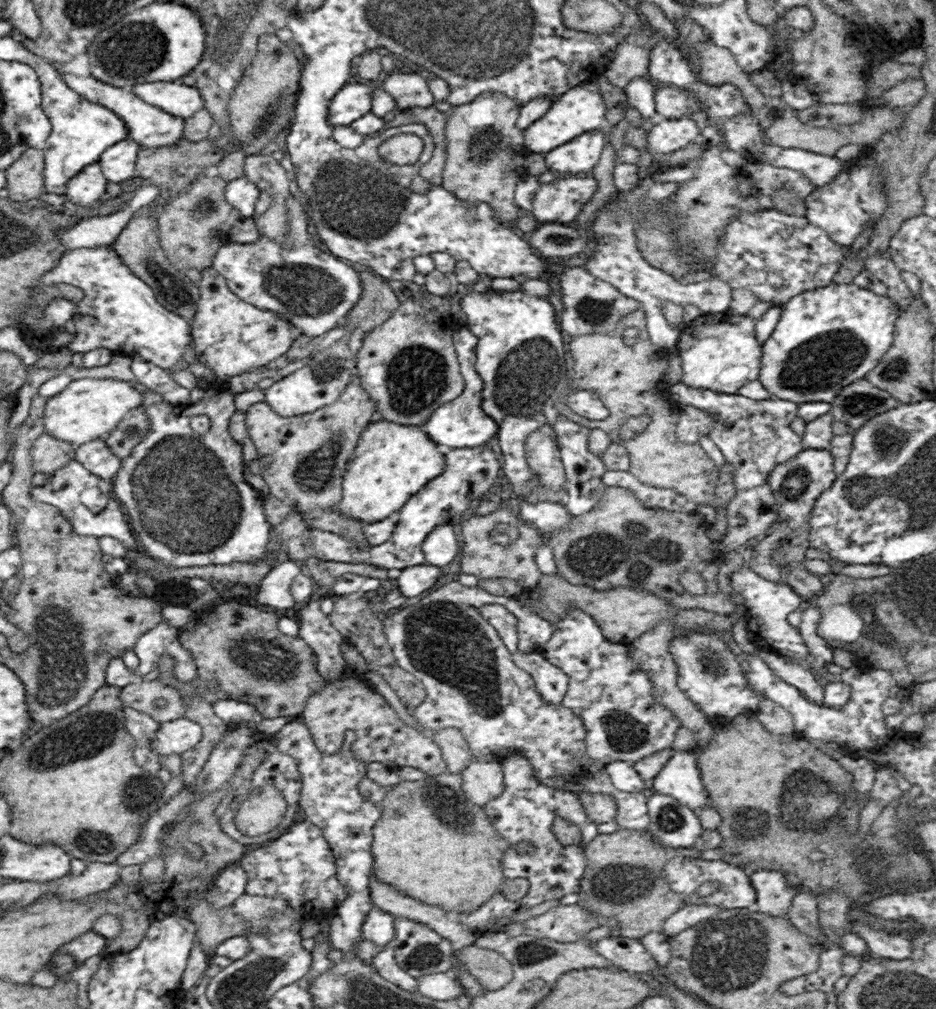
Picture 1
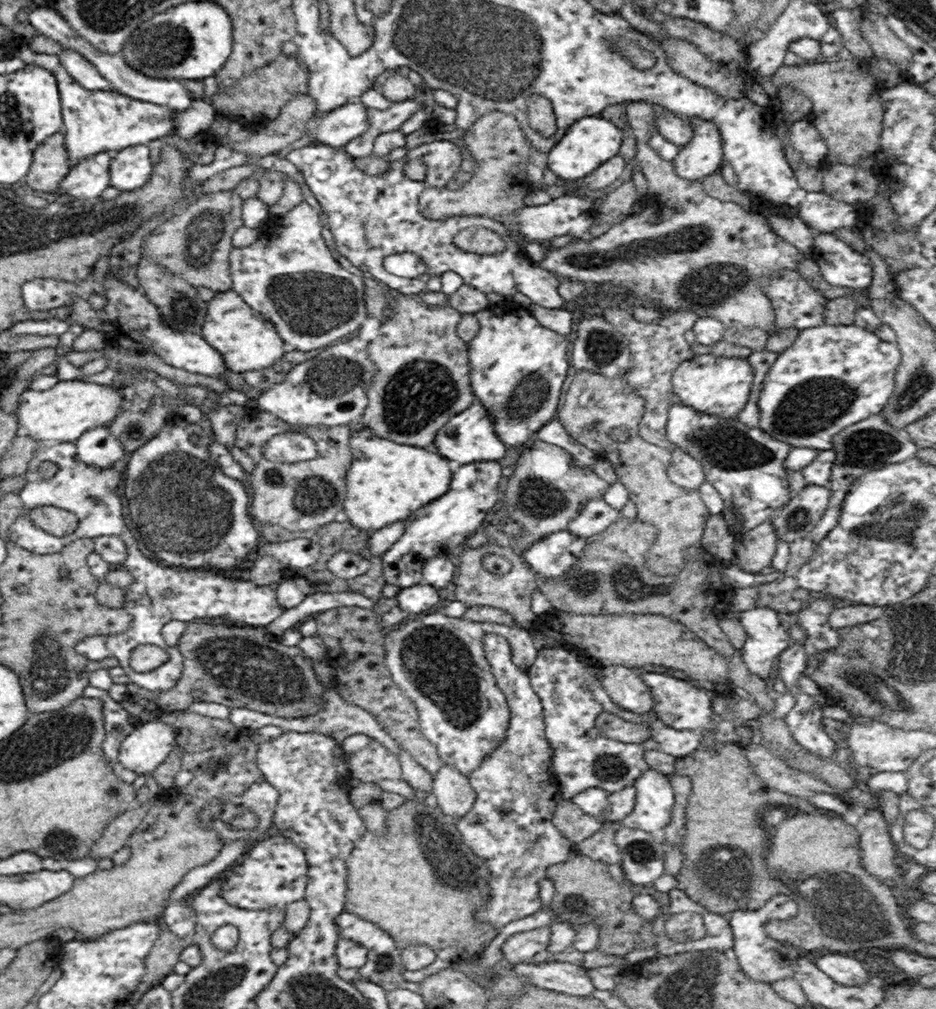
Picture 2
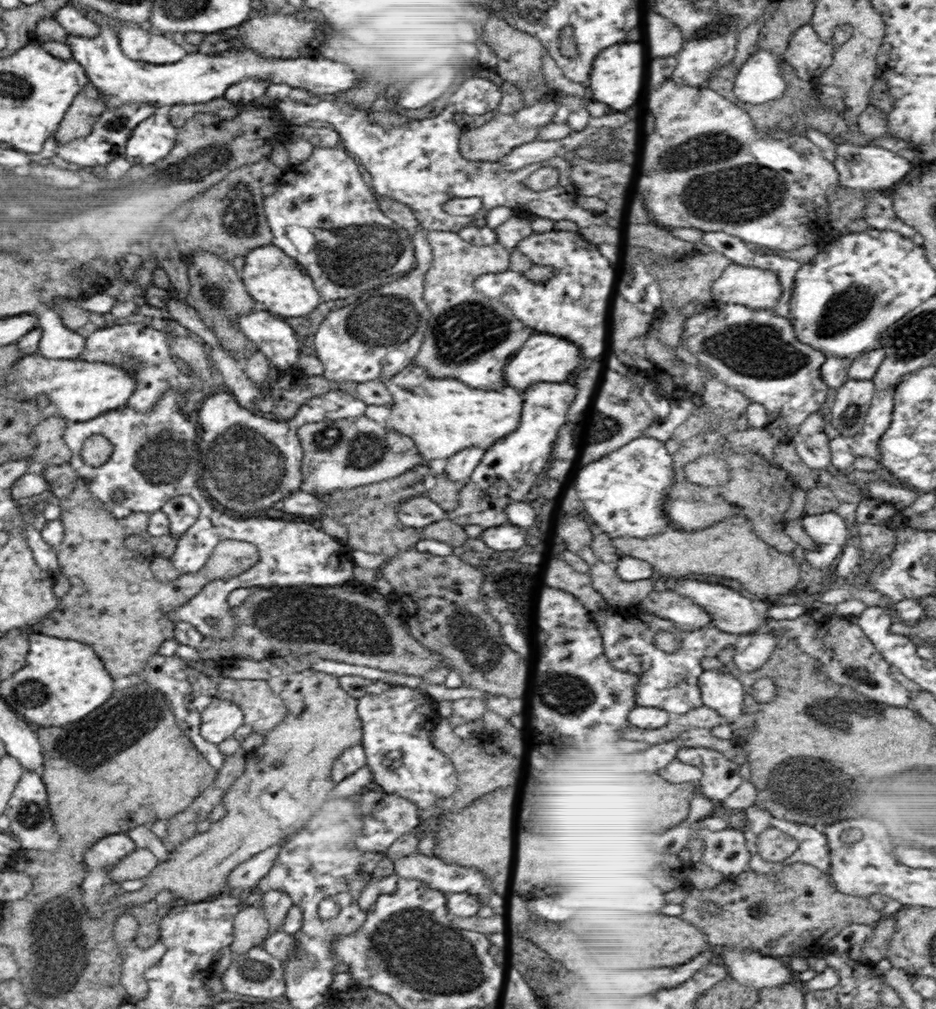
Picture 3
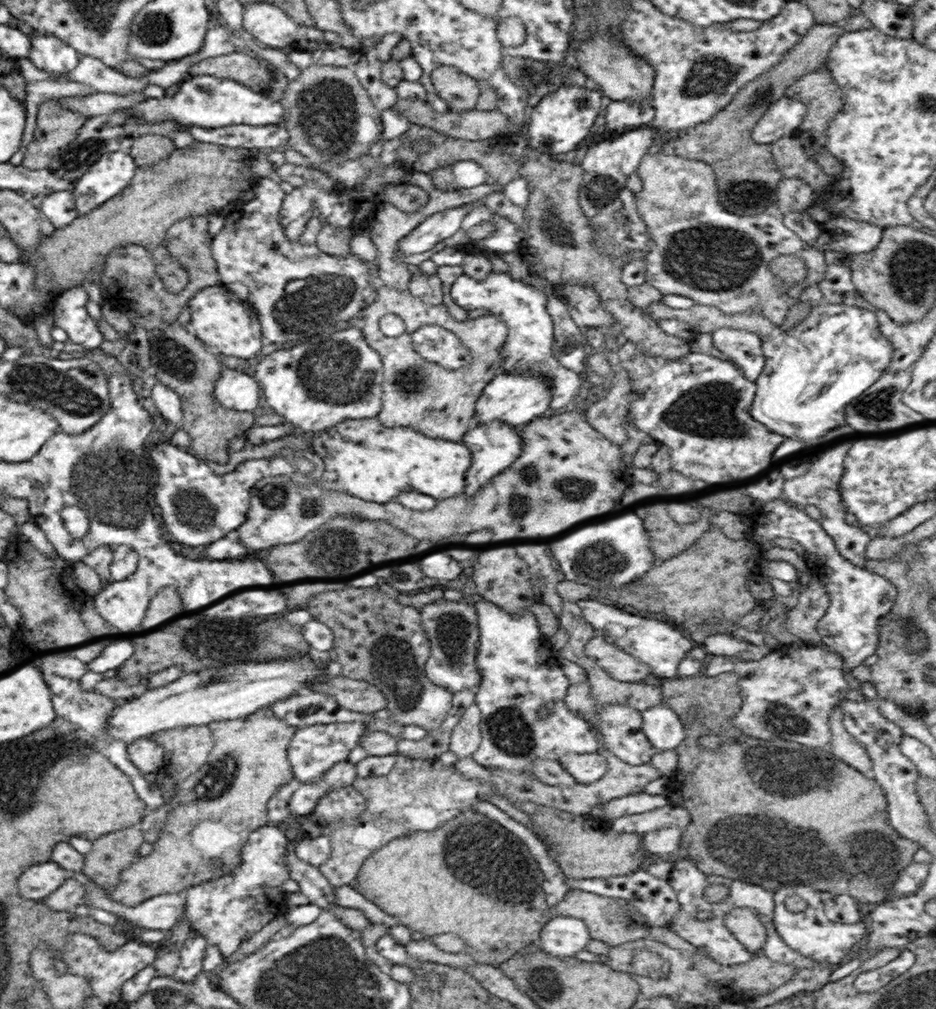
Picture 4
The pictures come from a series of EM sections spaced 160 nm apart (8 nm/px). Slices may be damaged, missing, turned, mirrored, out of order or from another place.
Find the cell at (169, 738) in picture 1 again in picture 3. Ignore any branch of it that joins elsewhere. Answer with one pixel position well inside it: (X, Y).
(221, 719)

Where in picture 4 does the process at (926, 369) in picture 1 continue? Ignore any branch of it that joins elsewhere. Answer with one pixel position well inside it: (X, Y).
(900, 276)

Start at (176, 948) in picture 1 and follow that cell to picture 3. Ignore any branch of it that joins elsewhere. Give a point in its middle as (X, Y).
(193, 932)

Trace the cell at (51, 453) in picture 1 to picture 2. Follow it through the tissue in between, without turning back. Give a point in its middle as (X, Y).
(14, 460)

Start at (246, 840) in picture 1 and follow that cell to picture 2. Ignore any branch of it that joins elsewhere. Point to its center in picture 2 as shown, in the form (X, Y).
(261, 798)

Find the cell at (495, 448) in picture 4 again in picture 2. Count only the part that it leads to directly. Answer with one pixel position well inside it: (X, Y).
(435, 531)

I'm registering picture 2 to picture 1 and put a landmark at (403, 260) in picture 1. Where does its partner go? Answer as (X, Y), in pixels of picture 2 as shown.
(412, 278)

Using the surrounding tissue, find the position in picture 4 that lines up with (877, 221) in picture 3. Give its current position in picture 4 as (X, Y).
(843, 290)

